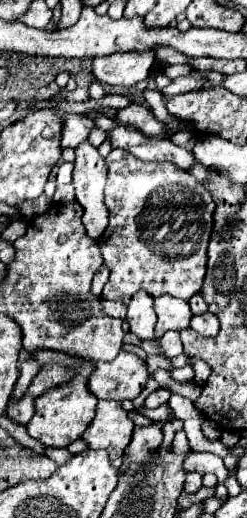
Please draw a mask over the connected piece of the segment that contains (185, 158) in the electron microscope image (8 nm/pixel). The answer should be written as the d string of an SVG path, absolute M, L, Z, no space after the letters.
M118 121L114 123L116 127L106 133L106 139L112 143L112 147L126 149L142 161L170 161L180 169L188 169L194 163L194 155L174 145L170 139L152 139L136 127L128 127L126 123Z

